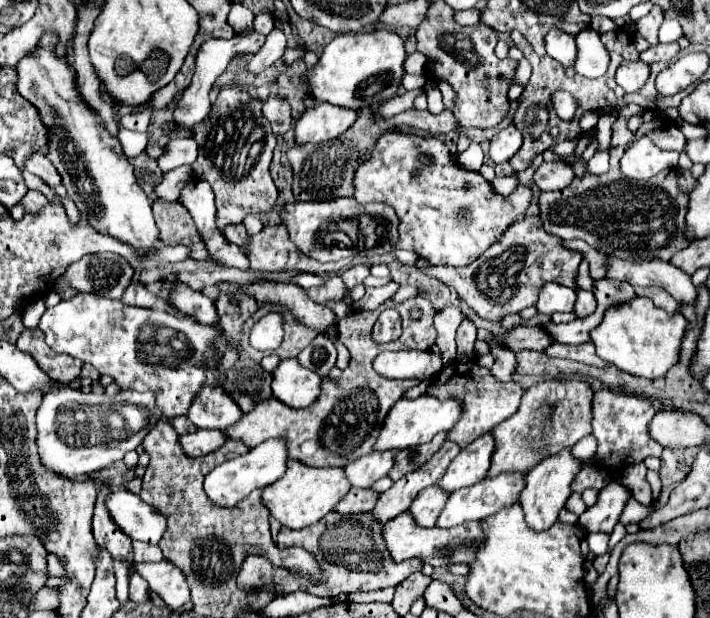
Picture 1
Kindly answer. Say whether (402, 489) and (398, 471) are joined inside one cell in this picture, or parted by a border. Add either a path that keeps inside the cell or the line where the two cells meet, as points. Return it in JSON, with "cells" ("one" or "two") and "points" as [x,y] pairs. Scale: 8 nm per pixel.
{"cells":"two","points":[[394,481],[400,480],[403,476],[424,466],[435,454],[439,453],[441,446],[443,446],[447,439]]}

